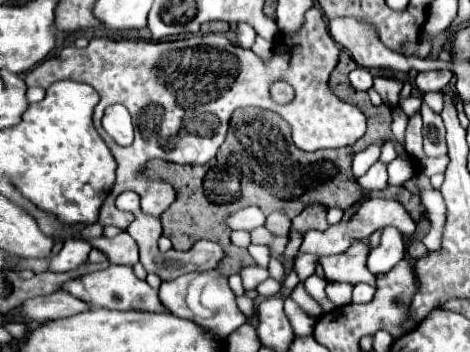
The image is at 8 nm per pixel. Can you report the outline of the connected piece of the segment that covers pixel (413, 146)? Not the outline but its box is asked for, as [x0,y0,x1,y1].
[405,115,423,159]

